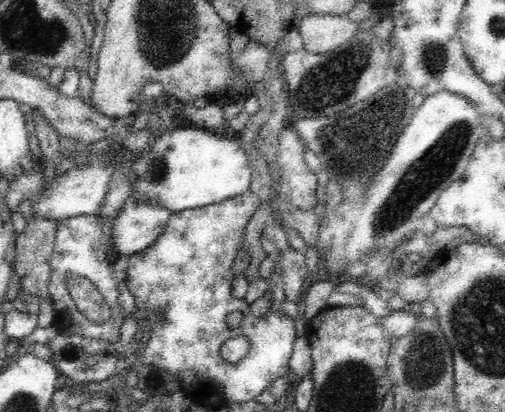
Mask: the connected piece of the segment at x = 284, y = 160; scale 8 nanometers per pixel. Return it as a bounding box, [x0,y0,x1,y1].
[274,126,317,209]

